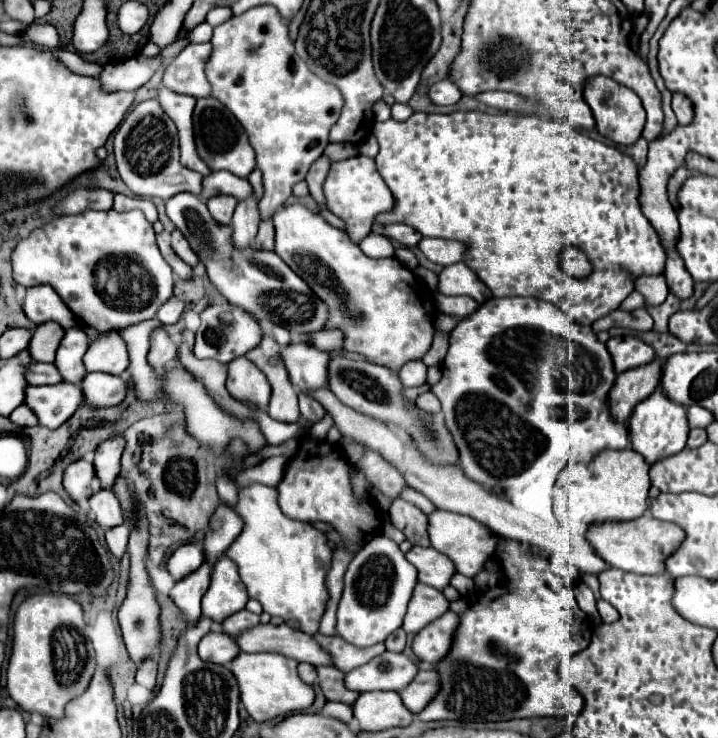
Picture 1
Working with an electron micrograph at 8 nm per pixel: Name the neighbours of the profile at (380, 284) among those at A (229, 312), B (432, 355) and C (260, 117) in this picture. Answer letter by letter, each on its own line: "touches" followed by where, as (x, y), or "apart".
A: apart
B: touches (430, 346)
C: touches (276, 210)

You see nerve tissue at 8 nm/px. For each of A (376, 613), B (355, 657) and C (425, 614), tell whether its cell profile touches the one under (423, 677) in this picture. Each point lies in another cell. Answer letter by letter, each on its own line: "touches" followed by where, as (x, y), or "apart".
A: apart
B: apart
C: apart

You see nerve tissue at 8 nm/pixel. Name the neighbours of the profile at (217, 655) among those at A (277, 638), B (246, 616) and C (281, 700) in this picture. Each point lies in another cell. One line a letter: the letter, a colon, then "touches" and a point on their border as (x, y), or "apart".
A: touches (236, 644)
B: touches (225, 633)
C: touches (233, 659)

